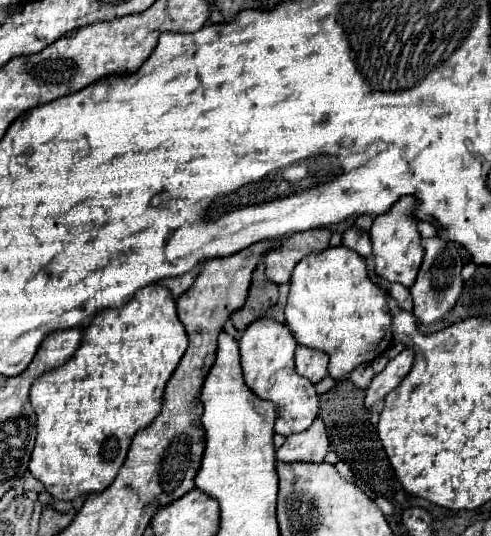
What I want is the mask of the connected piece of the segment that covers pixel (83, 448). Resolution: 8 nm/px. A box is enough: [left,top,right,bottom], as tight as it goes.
[28,284,188,500]

